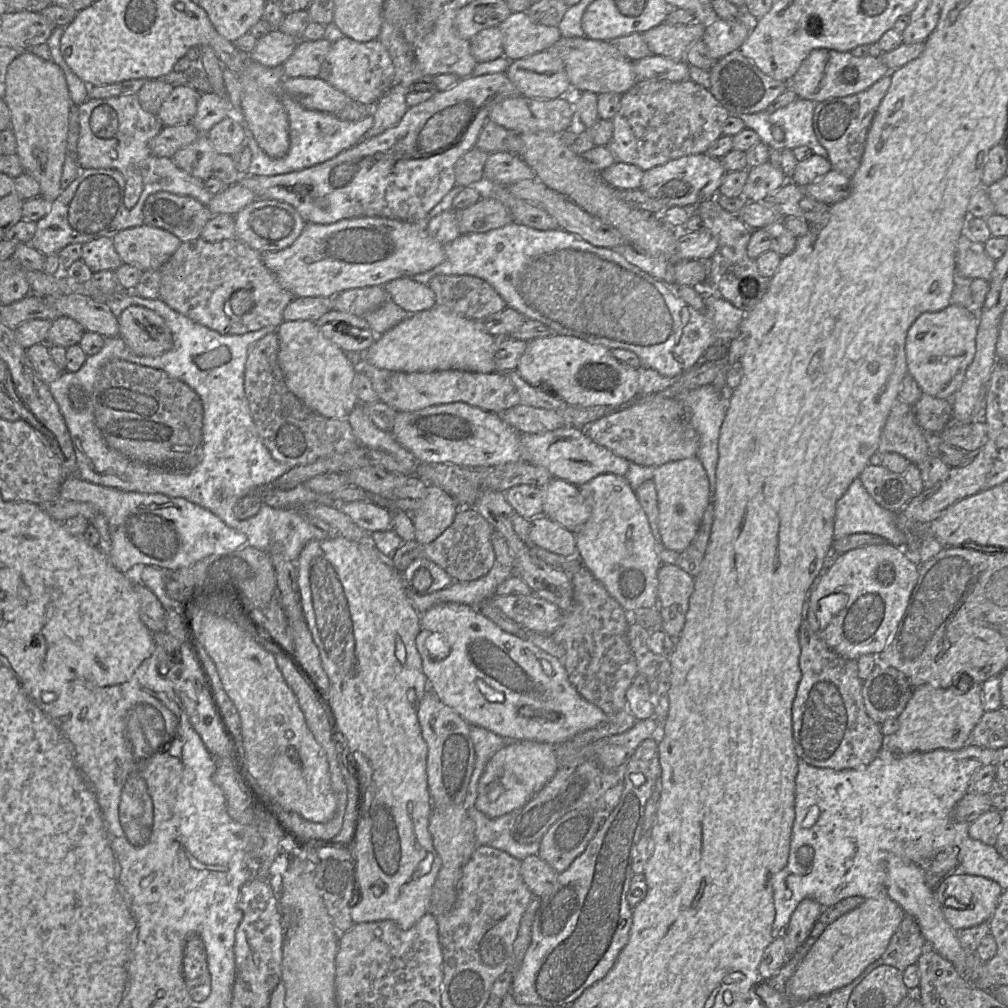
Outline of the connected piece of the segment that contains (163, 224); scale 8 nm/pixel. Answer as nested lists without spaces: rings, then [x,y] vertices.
[[[168,192],[150,195],[143,206],[143,222],[175,235],[181,242],[196,240],[213,217],[207,206],[188,196]]]

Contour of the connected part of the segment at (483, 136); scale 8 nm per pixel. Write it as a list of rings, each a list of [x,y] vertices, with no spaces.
[[[492,121],[484,124],[475,145],[488,154],[508,152],[517,156],[522,154],[523,146],[521,134],[505,129]]]

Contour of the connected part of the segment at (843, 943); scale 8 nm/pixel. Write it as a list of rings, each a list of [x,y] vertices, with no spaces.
[[[885,892],[866,898],[858,907],[826,926],[788,979],[787,995],[796,1000],[806,1000],[852,982],[870,963],[881,957],[905,914]]]

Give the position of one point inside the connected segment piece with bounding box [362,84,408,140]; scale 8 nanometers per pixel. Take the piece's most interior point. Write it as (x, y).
(388, 111)

